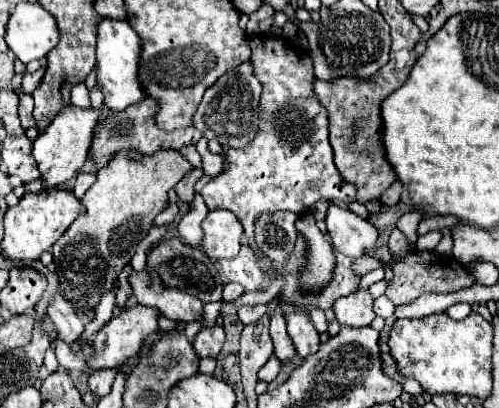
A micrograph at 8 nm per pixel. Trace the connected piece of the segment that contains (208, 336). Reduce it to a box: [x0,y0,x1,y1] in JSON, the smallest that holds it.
[193,325,225,359]

